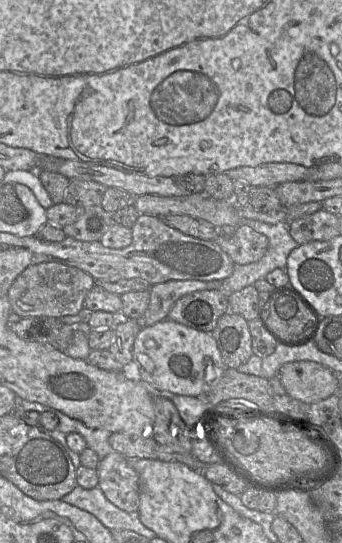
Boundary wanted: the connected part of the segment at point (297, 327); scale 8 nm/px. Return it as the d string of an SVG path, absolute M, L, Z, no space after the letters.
M292 287L273 292L262 309L262 317L281 340L299 343L317 333L318 319L313 308Z

